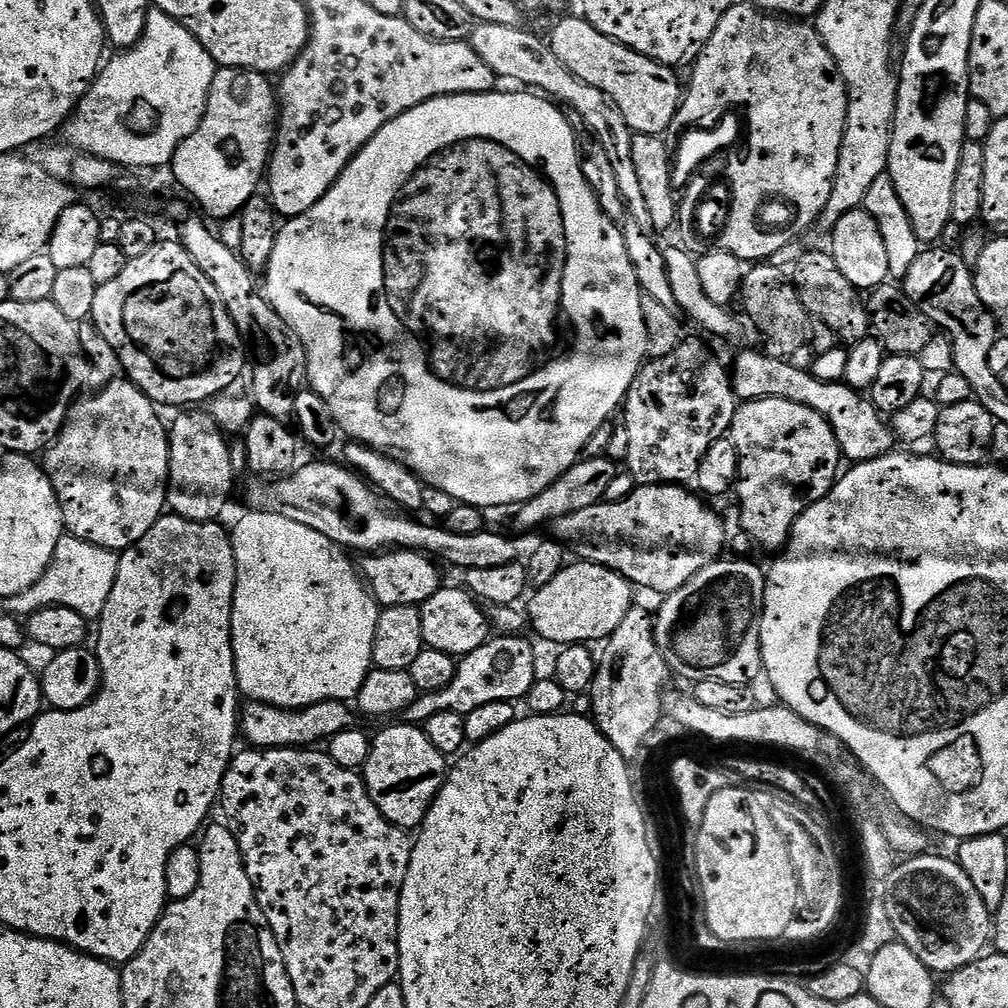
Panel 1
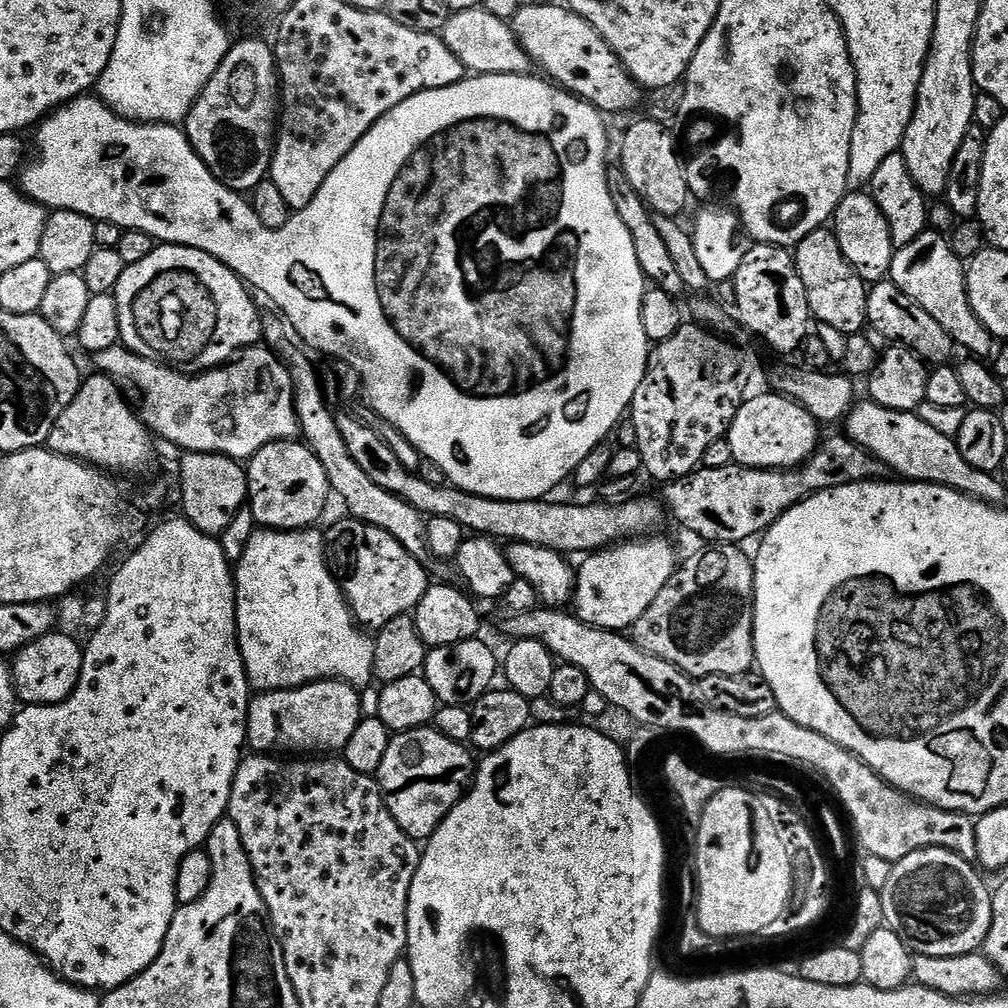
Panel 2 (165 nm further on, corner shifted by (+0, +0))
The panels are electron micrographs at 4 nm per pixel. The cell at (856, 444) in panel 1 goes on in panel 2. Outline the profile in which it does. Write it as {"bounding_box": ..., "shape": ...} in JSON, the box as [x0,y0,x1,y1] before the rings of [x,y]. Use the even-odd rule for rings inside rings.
{"bounding_box":[846,398,1006,506],"shape":[[[864,398],[861,404],[860,401],[853,403],[851,411],[846,417],[846,424],[848,424],[846,434],[855,444],[862,446],[862,450],[870,453],[878,463],[884,465],[885,469],[892,470],[893,468],[897,472],[895,475],[905,481],[917,484],[941,484],[947,488],[952,488],[956,492],[964,492],[975,500],[982,500],[984,503],[993,506],[999,505],[1003,501],[1000,499],[1003,498],[1004,492],[1006,492],[1005,485],[1001,484],[993,473],[983,472],[974,466],[970,466],[970,462],[966,462],[966,458],[960,456],[955,439],[942,434],[939,430],[934,430],[934,427],[924,422],[916,412],[890,410],[886,406],[874,403],[870,398]]]}

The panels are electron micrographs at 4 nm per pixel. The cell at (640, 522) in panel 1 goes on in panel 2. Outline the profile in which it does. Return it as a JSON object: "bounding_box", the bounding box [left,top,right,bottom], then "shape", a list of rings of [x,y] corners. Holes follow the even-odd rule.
{"bounding_box":[335,415,661,554],"shape":[[[337,415],[335,419],[342,442],[346,442],[346,450],[350,450],[350,458],[358,462],[358,470],[362,470],[376,485],[382,486],[382,490],[390,490],[390,494],[408,503],[424,518],[451,518],[468,534],[487,536],[497,542],[533,544],[561,554],[591,554],[629,538],[643,537],[647,528],[656,528],[660,524],[661,505],[652,500],[628,498],[623,502],[604,502],[608,504],[544,504],[548,502],[543,499],[499,500],[455,486],[434,486],[430,482],[422,482],[420,476],[413,474],[374,429],[367,428],[352,416]]]}

